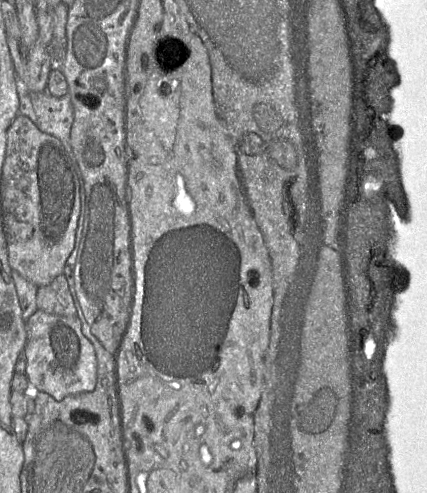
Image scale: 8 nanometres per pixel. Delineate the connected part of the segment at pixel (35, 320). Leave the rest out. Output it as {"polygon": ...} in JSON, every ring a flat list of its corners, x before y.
{"polygon":[[37,310,33,315,29,317,29,319,26,320,25,328,26,328,27,340,23,352,27,358,26,376,30,385,34,387,33,388,34,392,42,391,52,396,56,400,62,400,67,396,85,393,85,392,91,392,95,389,97,383,97,361,96,361,95,351,91,342,83,335,81,329,81,323,76,315,60,316,60,315,49,314,42,310]]}

